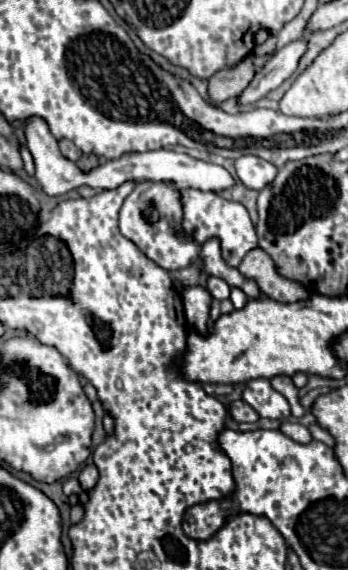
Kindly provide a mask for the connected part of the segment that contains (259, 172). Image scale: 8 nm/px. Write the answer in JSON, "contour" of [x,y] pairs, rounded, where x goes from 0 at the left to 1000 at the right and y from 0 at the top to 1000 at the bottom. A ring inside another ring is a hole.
{"contour":[[[733,274],[675,281],[675,298],[681,298],[687,316],[716,333],[756,333],[756,326],[779,323],[796,305],[790,291],[779,291],[756,277],[733,277]]]}

